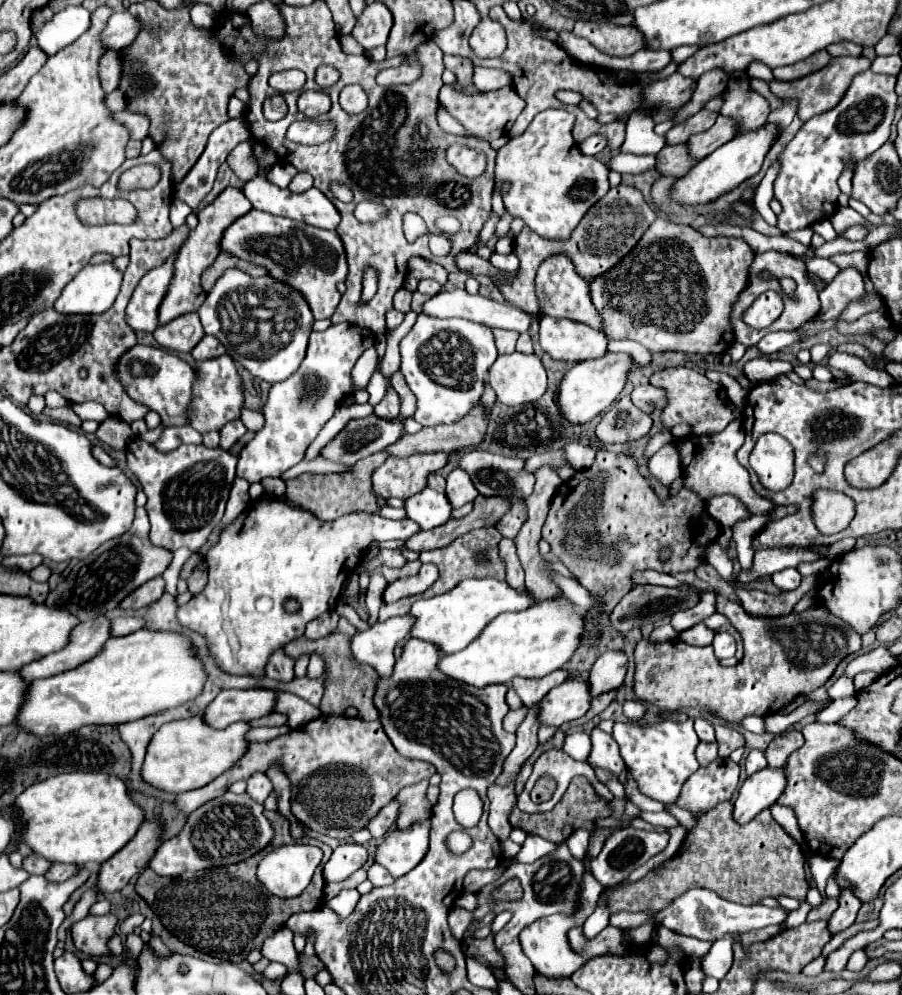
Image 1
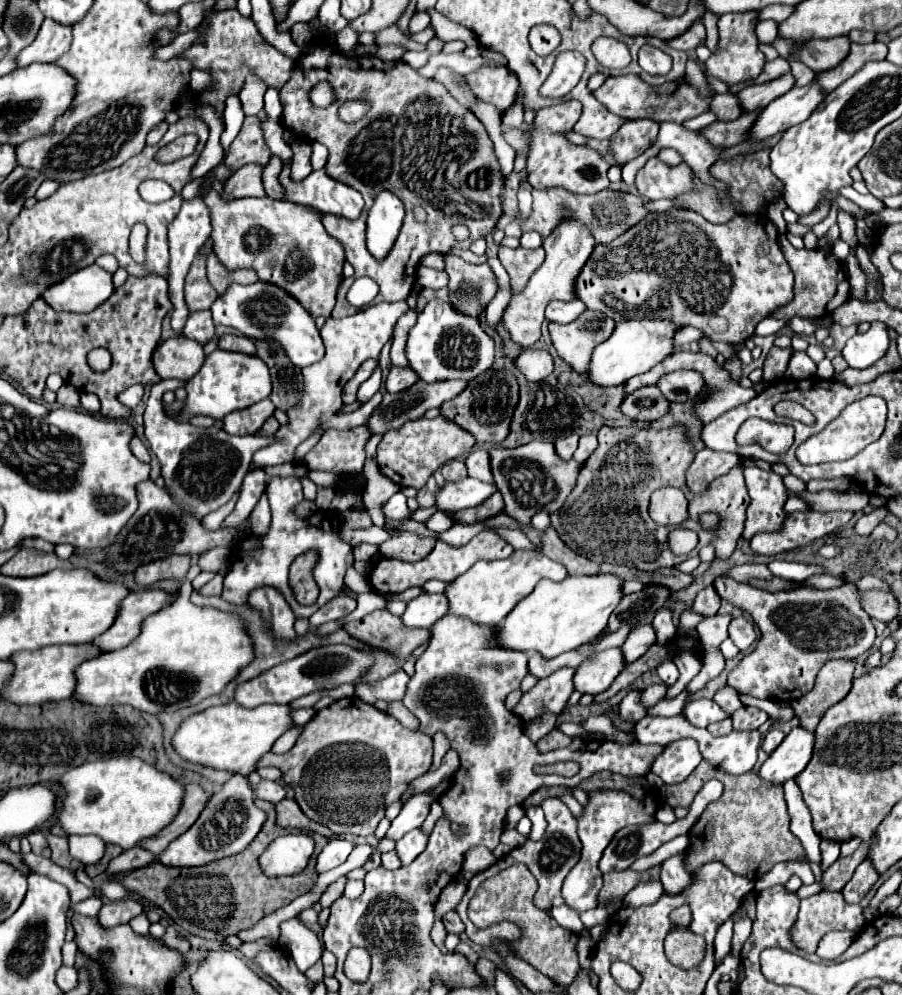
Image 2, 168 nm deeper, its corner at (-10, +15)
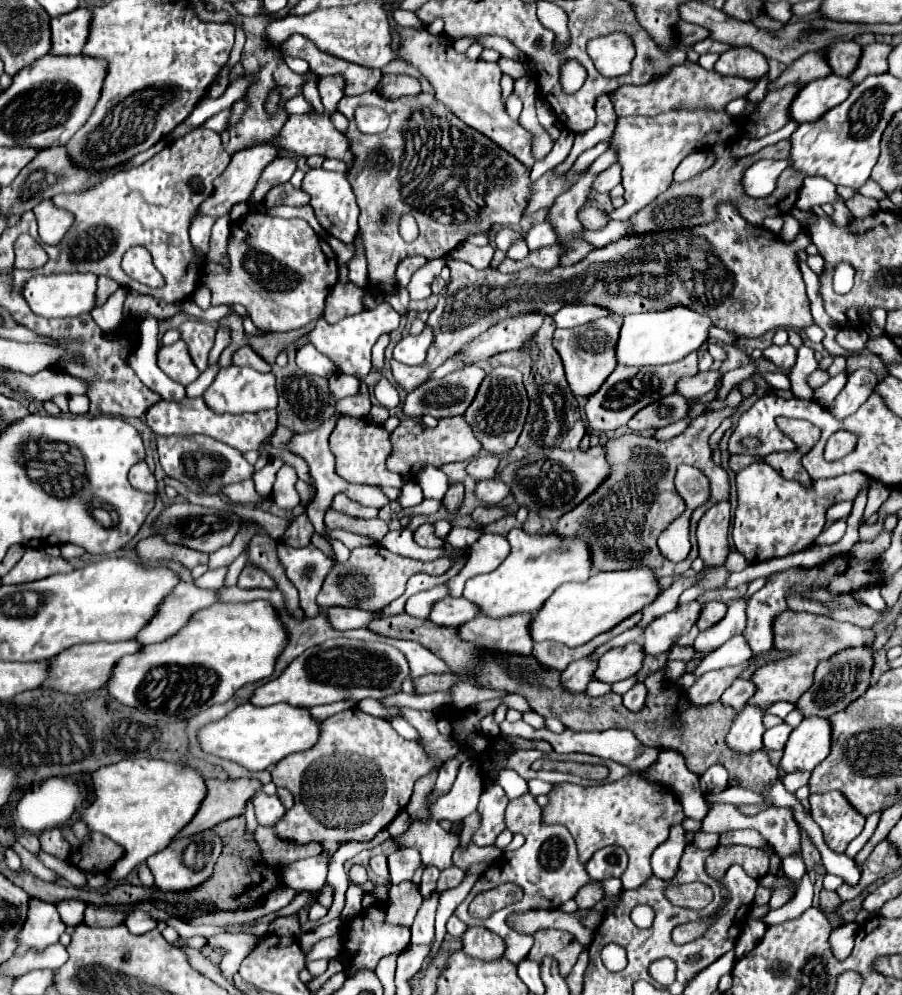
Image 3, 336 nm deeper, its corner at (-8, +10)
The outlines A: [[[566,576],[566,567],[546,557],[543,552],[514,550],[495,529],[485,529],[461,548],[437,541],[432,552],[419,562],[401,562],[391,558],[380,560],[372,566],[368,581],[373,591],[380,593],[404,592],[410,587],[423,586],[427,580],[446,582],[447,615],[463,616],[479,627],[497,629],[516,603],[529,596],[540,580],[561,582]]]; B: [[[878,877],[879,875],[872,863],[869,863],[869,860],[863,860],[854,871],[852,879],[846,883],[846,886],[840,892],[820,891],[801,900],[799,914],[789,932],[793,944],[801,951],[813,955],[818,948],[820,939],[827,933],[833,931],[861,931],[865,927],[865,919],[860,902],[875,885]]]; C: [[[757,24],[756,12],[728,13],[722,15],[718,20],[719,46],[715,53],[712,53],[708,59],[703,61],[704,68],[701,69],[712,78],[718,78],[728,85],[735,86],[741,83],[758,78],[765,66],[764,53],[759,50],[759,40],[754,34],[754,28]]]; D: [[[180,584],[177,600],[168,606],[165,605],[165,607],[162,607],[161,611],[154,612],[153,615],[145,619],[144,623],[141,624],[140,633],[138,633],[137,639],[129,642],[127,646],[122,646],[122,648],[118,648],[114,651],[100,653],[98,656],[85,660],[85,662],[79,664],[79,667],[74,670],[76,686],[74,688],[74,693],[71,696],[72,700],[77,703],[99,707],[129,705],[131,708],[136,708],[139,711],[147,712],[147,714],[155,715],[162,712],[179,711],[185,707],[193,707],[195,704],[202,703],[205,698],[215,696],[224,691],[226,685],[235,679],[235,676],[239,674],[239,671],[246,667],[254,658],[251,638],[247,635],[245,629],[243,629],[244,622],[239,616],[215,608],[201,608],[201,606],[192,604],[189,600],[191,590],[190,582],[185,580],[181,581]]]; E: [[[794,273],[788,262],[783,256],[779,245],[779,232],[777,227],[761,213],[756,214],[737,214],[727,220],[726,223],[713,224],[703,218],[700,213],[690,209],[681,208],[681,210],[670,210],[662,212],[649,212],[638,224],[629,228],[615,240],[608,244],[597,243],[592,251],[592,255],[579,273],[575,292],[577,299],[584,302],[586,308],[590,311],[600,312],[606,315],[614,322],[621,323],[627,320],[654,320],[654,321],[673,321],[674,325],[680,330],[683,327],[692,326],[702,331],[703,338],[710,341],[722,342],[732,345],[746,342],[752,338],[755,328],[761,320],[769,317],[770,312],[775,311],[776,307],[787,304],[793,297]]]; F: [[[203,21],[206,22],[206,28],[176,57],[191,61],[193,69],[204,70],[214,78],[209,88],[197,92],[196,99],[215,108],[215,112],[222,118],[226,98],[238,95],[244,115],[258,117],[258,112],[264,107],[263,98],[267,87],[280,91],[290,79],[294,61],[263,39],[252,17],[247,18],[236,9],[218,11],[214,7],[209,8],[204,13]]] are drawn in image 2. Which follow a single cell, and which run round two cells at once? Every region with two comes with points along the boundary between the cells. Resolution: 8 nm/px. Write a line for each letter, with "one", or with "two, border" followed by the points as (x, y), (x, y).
A: two, border (514, 551), (506, 557), (499, 559), (479, 559), (447, 583)
B: two, border (841, 891), (845, 901), (851, 904), (859, 904)
C: one
D: one
E: one
F: two, border (266, 87), (257, 75), (250, 74), (245, 79), (238, 94)

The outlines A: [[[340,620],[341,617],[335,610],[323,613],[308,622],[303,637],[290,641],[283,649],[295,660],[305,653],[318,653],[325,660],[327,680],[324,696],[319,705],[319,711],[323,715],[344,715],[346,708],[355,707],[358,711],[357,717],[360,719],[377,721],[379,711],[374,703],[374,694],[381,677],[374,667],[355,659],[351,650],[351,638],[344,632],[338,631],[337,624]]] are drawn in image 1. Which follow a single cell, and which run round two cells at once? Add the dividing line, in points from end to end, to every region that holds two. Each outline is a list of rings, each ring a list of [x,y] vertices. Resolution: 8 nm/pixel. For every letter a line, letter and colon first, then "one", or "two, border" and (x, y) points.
A: two, border (337, 631), (317, 639), (303, 637)

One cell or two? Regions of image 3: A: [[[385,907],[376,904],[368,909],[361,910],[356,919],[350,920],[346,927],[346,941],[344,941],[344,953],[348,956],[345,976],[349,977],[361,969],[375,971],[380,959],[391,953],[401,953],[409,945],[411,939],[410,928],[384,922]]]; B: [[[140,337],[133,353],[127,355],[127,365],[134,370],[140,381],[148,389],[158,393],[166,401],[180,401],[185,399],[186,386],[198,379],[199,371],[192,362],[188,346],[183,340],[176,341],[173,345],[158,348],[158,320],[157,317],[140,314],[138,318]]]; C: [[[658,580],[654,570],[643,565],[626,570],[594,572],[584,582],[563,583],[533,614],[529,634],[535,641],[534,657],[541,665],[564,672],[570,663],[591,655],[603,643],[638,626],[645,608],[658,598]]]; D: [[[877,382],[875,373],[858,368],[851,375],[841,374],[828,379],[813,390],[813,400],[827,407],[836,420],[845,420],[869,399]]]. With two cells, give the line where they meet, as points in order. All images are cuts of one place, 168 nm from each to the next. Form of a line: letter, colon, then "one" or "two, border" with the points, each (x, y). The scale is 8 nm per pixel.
A: one
B: two, border (159, 349), (156, 354), (157, 365), (171, 378), (185, 386)
C: two, border (642, 612), (638, 611), (624, 618), (578, 646), (568, 646), (549, 639), (535, 642)
D: two, border (847, 375), (845, 384), (827, 407)

